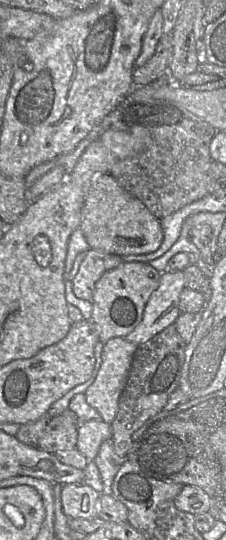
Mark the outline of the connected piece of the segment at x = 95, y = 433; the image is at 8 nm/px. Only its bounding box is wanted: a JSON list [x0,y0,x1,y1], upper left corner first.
[76,419,111,462]

